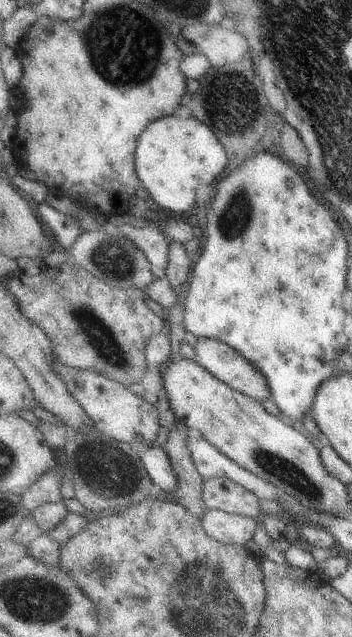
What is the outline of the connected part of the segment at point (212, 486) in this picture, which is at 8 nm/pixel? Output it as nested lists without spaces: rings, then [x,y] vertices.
[[[230,478],[207,480],[203,500],[209,509],[218,508],[239,516],[260,520],[263,515],[260,498],[242,484]]]

